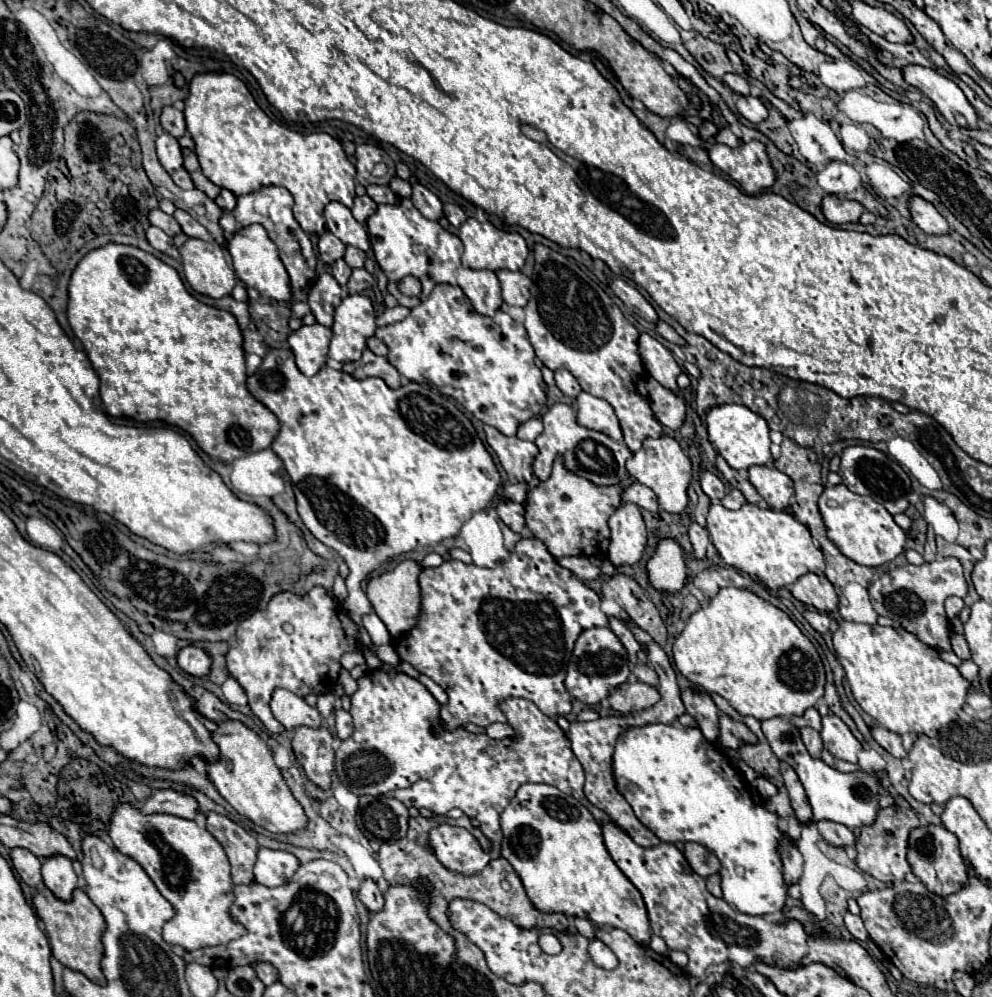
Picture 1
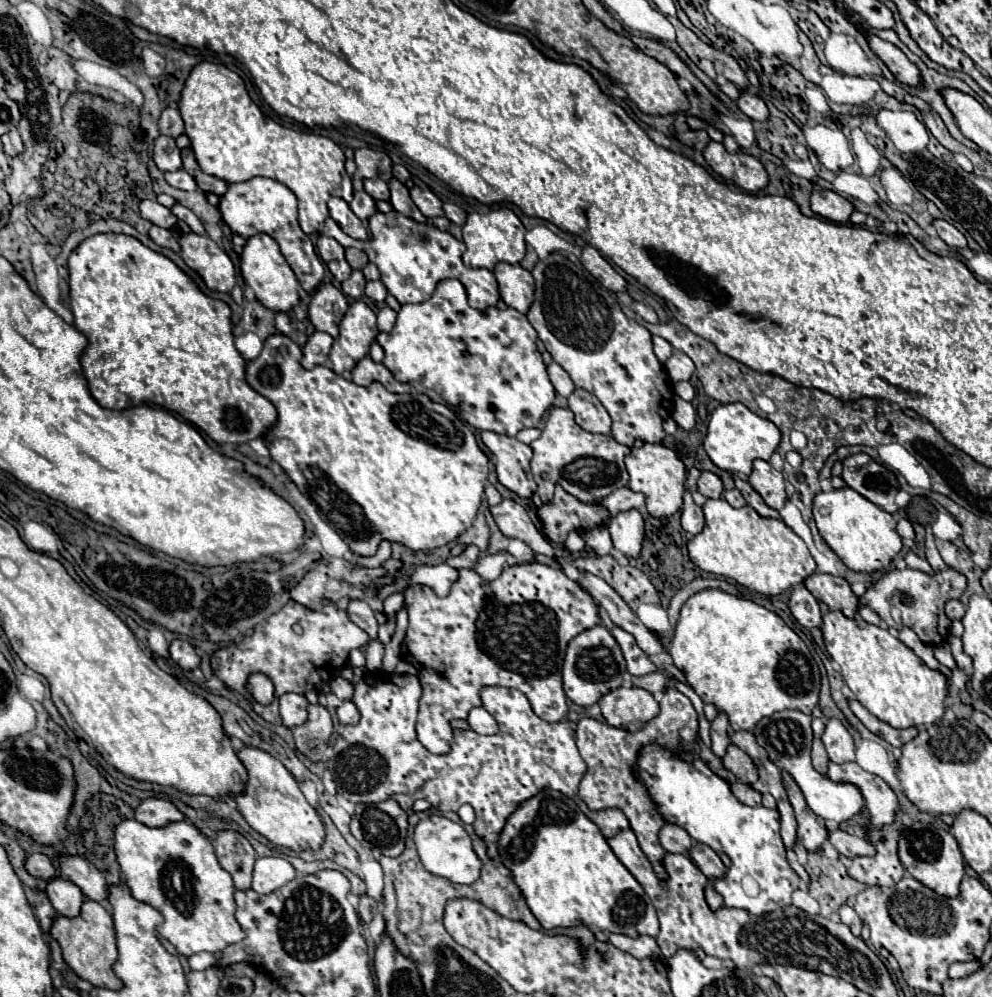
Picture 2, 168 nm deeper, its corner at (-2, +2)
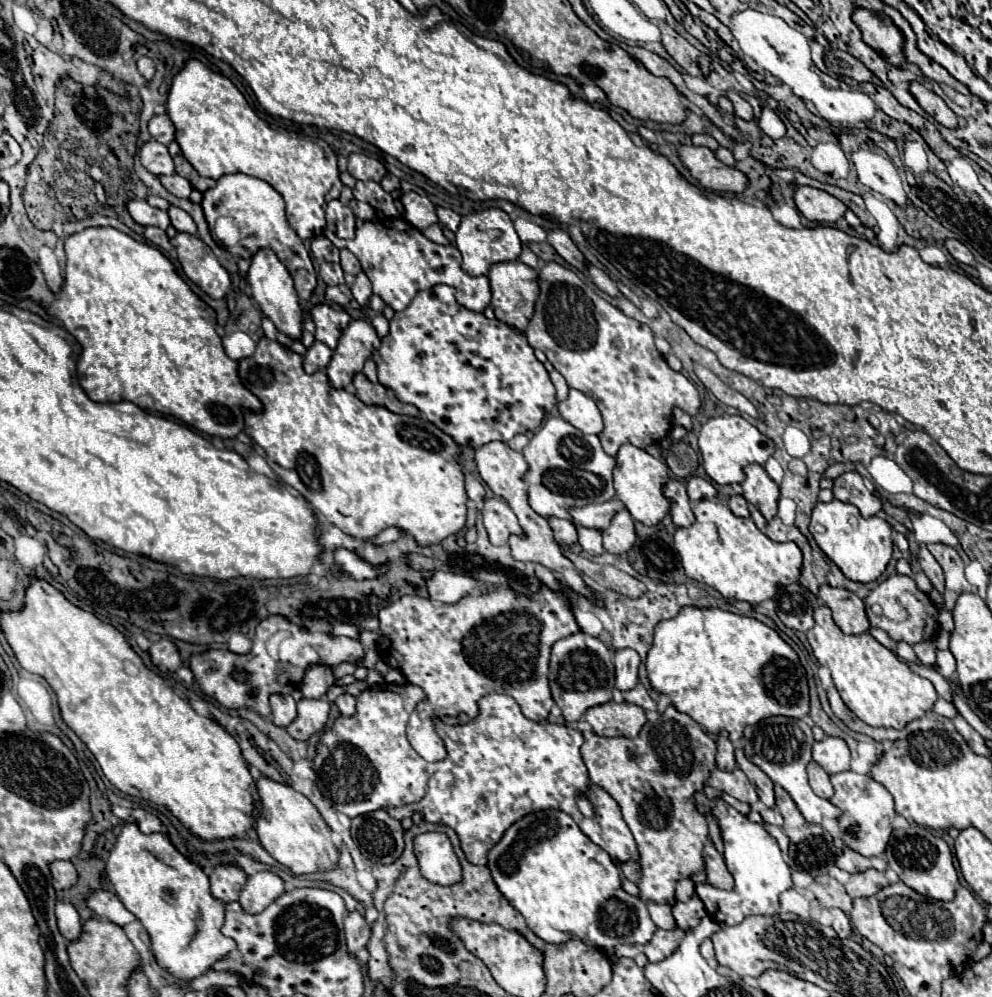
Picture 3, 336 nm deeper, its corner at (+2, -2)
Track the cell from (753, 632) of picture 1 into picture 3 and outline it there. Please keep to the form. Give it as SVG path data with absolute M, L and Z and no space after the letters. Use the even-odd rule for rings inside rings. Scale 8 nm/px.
M683 607L673 619L657 623L645 667L653 691L669 695L671 705L689 715L707 733L717 735L719 731L727 731L733 743L741 739L745 725L759 723L769 715L801 719L809 713L807 677L797 653L765 623L717 607Z

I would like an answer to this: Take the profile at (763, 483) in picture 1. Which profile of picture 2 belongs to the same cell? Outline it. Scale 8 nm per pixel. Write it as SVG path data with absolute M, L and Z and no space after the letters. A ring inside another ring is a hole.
M763 459L753 461L753 473L749 475L749 483L769 507L779 511L787 503L785 477L779 471L775 471L767 461Z

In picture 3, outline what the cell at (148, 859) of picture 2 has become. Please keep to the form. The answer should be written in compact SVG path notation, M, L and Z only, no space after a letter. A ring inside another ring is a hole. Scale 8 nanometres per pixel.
M125 823L121 833L117 835L117 843L109 855L107 861L107 875L109 881L115 887L117 897L121 903L143 923L151 937L151 951L157 959L157 963L169 971L175 979L181 981L191 981L195 977L201 977L205 971L213 967L215 961L223 959L233 947L233 939L221 935L221 925L225 917L225 905L211 895L209 889L209 877L187 857L183 857L167 839L167 835L161 833L151 833L145 835L137 829L133 823Z

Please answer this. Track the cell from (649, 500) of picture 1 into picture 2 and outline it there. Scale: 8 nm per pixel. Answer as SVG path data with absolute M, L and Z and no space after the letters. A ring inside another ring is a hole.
M619 487L617 491L609 493L601 505L605 509L609 509L609 513L615 517L621 511L629 511L629 509L641 509L645 507L645 495L637 495L637 491L629 491L629 487Z

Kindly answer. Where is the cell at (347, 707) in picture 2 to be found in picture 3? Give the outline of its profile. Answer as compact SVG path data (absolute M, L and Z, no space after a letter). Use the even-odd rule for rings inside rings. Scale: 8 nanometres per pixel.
M351 693L339 695L337 701L335 701L335 705L339 707L339 711L341 711L343 715L353 715L353 713L355 713L355 697L353 697Z

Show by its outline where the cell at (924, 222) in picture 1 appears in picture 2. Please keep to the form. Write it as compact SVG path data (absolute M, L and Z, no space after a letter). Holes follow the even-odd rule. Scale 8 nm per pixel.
M933 219L933 227L937 229L937 235L951 247L967 247L967 239L963 233L959 233L951 223L943 219Z

